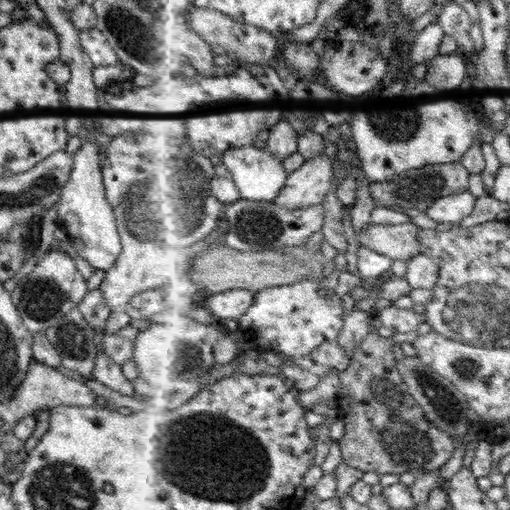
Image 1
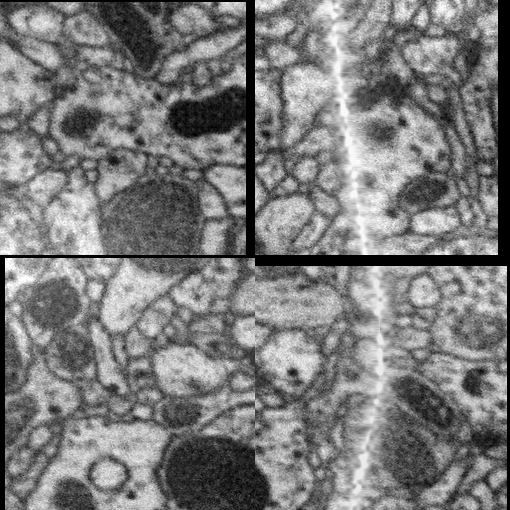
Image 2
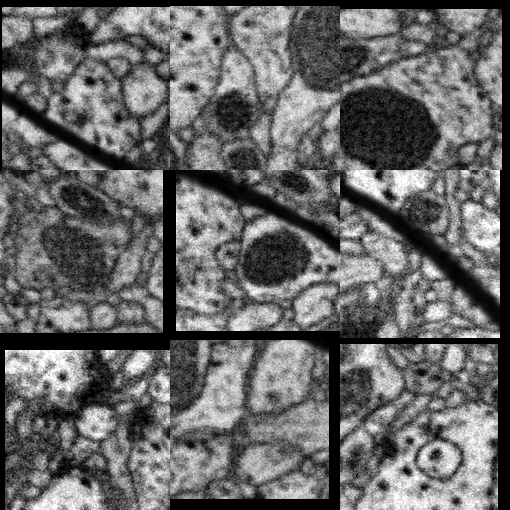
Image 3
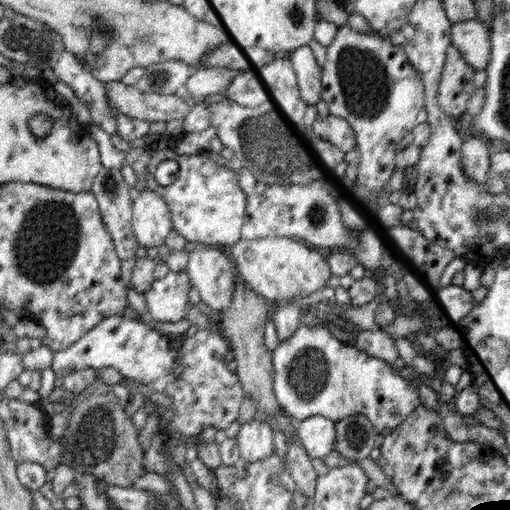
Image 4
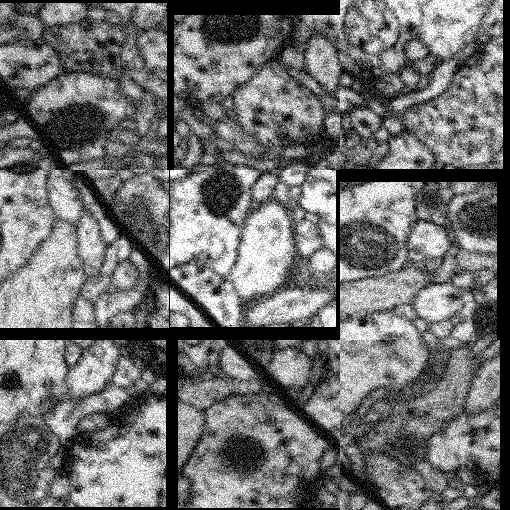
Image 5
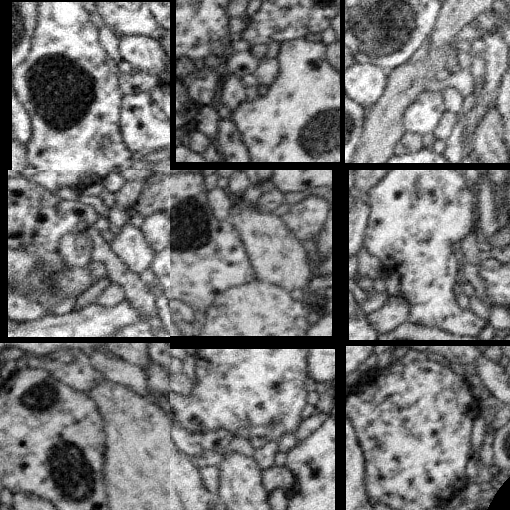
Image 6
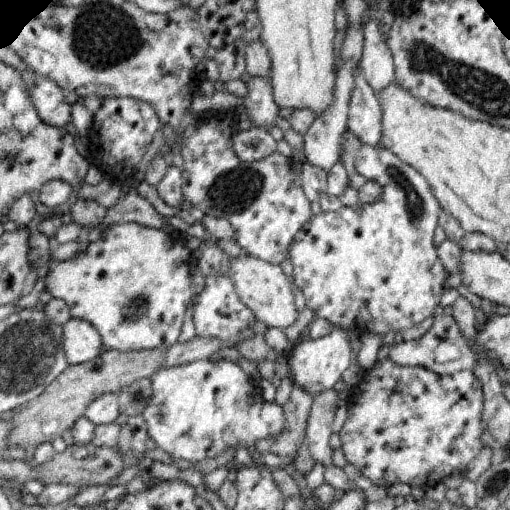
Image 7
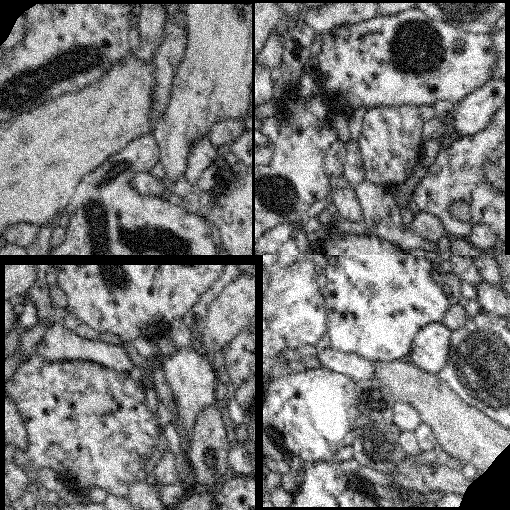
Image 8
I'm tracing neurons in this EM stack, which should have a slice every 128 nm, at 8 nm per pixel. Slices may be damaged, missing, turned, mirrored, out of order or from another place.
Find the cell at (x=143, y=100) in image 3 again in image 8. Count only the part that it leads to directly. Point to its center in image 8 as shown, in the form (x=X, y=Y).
(x=472, y=113)

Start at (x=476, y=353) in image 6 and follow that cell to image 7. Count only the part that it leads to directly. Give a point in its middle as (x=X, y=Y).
(x=319, y=430)

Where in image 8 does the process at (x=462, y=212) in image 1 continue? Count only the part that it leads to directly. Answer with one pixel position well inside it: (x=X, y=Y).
(x=429, y=351)

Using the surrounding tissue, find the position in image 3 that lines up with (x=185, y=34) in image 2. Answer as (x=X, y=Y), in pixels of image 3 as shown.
(x=15, y=49)

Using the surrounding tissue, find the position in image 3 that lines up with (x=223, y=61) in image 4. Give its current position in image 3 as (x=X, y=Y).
(x=240, y=98)

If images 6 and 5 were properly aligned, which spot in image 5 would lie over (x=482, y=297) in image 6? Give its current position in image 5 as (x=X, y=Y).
(x=349, y=455)

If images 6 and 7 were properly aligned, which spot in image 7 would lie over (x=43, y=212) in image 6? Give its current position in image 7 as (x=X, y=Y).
(x=234, y=33)

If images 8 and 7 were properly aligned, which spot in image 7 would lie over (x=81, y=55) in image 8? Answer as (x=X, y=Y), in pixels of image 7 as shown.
(x=438, y=65)

